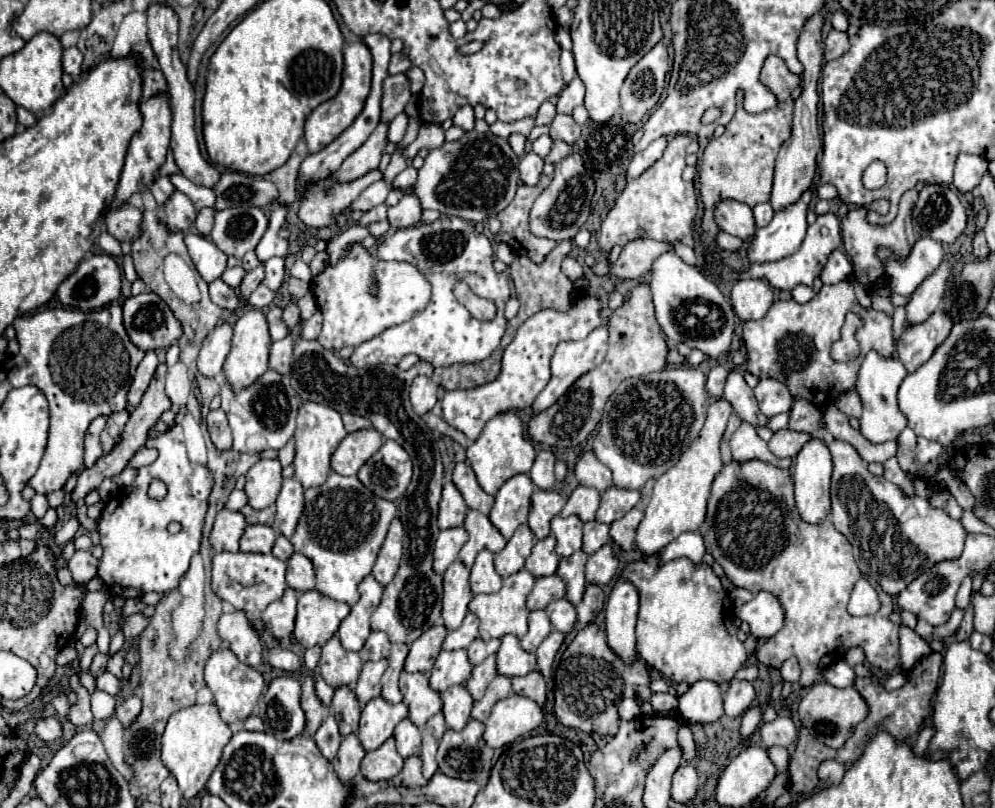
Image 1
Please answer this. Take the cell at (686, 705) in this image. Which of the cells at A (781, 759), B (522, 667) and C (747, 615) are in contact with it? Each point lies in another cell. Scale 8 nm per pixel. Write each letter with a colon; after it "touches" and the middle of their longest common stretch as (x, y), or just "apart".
A: apart
B: apart
C: apart

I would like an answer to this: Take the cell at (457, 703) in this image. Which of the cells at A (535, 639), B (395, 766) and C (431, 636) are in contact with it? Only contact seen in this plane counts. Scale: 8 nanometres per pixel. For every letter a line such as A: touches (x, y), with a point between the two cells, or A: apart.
A: apart
B: apart
C: apart

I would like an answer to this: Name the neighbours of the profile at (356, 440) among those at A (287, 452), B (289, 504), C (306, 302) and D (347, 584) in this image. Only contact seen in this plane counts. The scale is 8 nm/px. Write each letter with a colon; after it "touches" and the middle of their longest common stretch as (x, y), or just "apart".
A: apart
B: apart
C: apart
D: touches (343, 474)

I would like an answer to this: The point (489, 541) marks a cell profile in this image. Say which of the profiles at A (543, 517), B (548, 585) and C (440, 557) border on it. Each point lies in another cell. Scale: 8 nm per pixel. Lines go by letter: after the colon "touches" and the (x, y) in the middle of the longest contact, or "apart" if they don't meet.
A: apart
B: apart
C: touches (465, 542)

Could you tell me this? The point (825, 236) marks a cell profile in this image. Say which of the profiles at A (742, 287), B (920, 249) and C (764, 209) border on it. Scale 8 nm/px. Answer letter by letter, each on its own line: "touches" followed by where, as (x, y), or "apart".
A: touches (758, 278)
B: apart
C: apart

